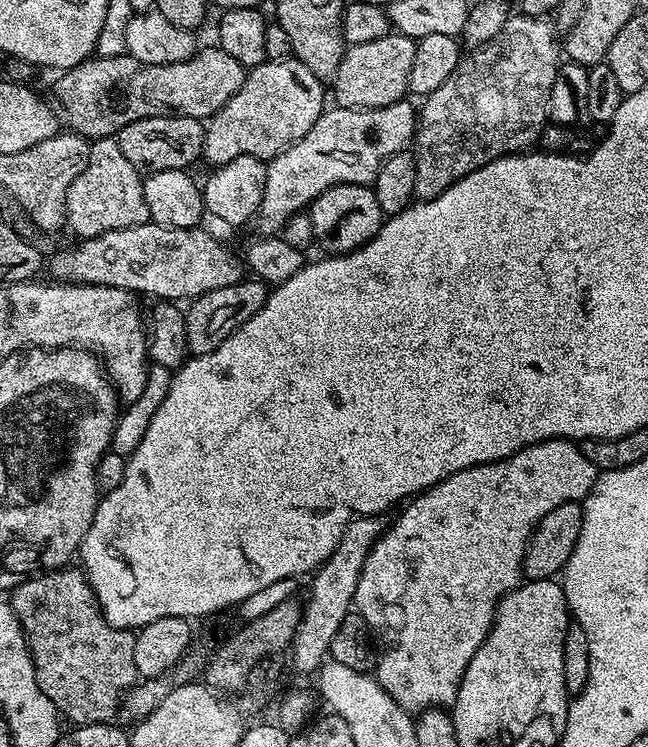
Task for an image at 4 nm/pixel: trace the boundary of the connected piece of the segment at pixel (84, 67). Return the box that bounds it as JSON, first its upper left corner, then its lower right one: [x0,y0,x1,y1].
[51,46,245,141]

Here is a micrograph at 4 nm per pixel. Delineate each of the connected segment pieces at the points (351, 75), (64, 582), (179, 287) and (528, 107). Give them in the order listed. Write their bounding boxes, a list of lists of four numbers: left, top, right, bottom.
[[335,34,416,108],[10,566,138,725],[51,222,246,302],[414,15,562,201]]

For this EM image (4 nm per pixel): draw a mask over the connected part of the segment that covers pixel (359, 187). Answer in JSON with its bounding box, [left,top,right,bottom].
[310,184,386,254]

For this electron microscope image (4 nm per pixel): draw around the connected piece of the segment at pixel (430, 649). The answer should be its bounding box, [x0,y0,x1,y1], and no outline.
[354,440,598,714]

